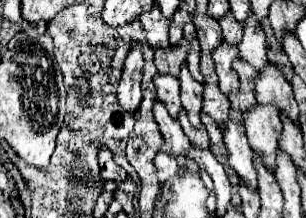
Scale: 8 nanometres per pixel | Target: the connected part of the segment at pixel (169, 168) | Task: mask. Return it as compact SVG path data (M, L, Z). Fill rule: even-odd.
M164 151L164 155L161 153L158 157L155 157L154 163L155 166L158 167L156 171L158 171L158 181L160 181L160 183L168 181L172 175L176 175L176 173L180 171L176 159L170 157L166 151Z

